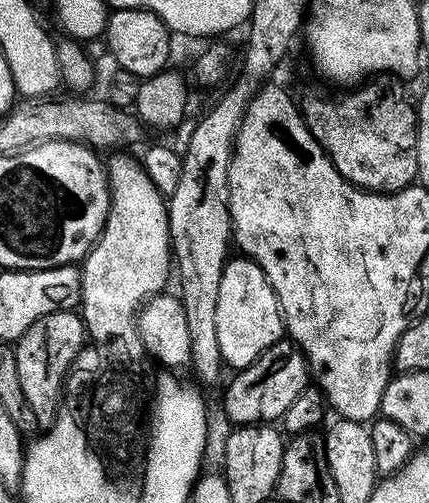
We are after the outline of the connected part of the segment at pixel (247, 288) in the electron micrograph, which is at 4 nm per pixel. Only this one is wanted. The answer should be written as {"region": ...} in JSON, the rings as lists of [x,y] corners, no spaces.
{"region":[[[250,258],[228,259],[223,265],[221,282],[217,286],[217,346],[221,350],[221,358],[228,369],[238,370],[249,366],[266,348],[284,339],[283,311],[279,308],[279,299],[273,286],[265,278],[261,266]]]}

